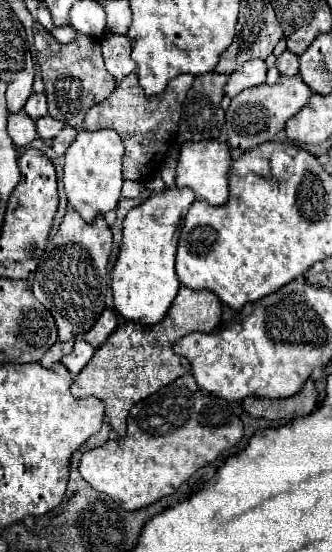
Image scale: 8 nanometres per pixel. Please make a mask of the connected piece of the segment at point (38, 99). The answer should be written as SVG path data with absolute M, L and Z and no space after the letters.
M32 94L24 106L24 112L32 118L32 120L38 120L42 116L48 114L48 108L46 108L46 96L44 94Z

